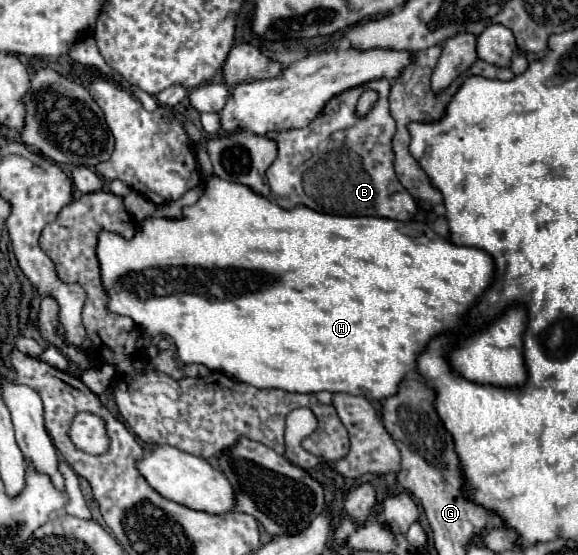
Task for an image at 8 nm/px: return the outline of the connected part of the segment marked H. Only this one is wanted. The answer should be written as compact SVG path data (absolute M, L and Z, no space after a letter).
M212 177L200 201L194 207L184 209L182 219L156 219L150 217L138 223L136 235L126 241L116 233L102 231L98 239L98 261L102 269L102 283L110 295L110 311L122 313L140 325L144 335L166 333L184 363L202 363L212 371L222 371L238 381L254 387L276 387L288 393L350 393L362 395L370 401L384 401L398 393L402 379L416 371L416 359L426 349L430 339L446 333L456 333L466 319L466 313L476 307L484 291L494 279L494 259L476 247L454 245L452 241L434 233L426 223L392 221L378 217L338 217L316 213L304 205L290 211L280 209L266 197L256 195L246 185L230 183L220 177Z

